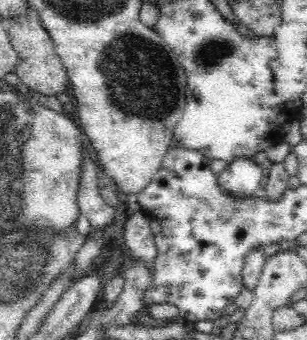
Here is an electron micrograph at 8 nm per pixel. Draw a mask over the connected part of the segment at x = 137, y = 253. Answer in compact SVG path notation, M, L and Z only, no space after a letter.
M142 211L130 214L124 239L135 259L154 263L157 256L155 238L150 230L150 220Z

